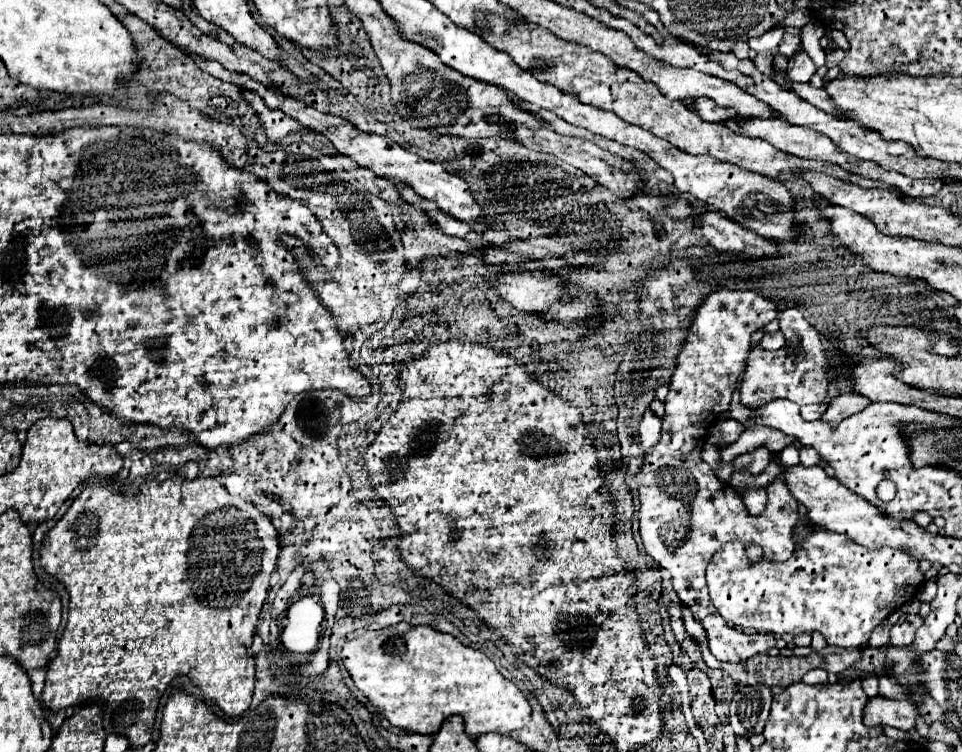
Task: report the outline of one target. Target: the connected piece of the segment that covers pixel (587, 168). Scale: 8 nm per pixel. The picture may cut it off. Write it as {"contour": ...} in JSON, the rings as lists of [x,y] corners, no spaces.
{"contour":[[[543,125],[543,127],[537,129],[537,131],[531,131],[531,129],[525,129],[525,127],[517,127],[517,131],[515,131],[515,141],[523,143],[527,149],[551,153],[551,155],[555,155],[555,157],[559,157],[559,159],[571,163],[573,167],[577,167],[577,169],[581,169],[583,173],[591,175],[591,177],[593,177],[595,181],[599,181],[601,185],[609,187],[617,197],[631,197],[631,195],[635,195],[637,191],[643,189],[643,187],[637,187],[639,179],[643,181],[643,177],[635,171],[635,167],[633,167],[629,161],[625,161],[625,159],[621,159],[621,157],[617,157],[617,155],[613,155],[613,153],[609,153],[609,151],[599,149],[599,147],[597,147],[595,143],[591,143],[591,141],[583,141],[583,139],[577,139],[577,137],[559,135],[559,133],[555,133],[553,129],[549,129],[547,125]]]}

